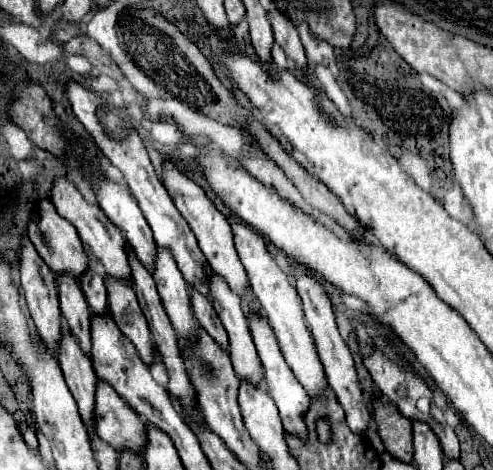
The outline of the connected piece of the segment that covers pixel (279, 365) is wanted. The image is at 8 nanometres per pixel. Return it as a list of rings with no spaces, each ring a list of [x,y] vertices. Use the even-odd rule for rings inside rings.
[[[251,322],[251,334],[253,334],[253,342],[257,346],[257,354],[261,358],[261,364],[265,368],[265,382],[269,386],[269,394],[271,398],[275,400],[275,406],[279,408],[279,416],[283,420],[283,428],[287,434],[293,434],[297,438],[307,438],[307,428],[305,428],[305,414],[309,410],[309,404],[311,404],[311,398],[307,396],[307,392],[303,390],[303,386],[299,384],[299,380],[293,376],[291,368],[287,366],[281,350],[279,350],[279,344],[277,344],[277,338],[273,336],[273,330],[269,328],[267,322]]]

